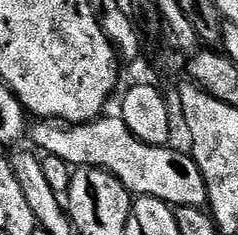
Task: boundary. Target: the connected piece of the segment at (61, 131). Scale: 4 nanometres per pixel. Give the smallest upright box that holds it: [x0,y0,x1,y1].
[31,117,208,209]

